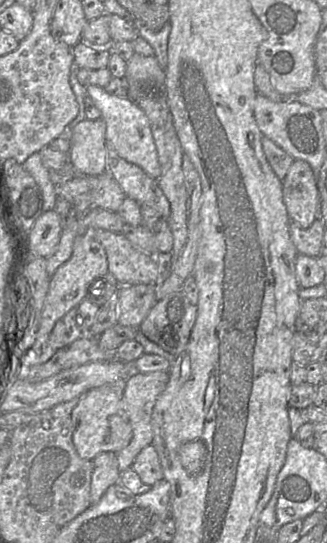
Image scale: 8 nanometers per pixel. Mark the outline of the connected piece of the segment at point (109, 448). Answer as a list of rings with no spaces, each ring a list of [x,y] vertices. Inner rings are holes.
[[[124,384],[103,385],[87,391],[71,413],[72,440],[78,455],[92,461],[101,452],[117,453],[131,441],[133,432],[123,403]]]

